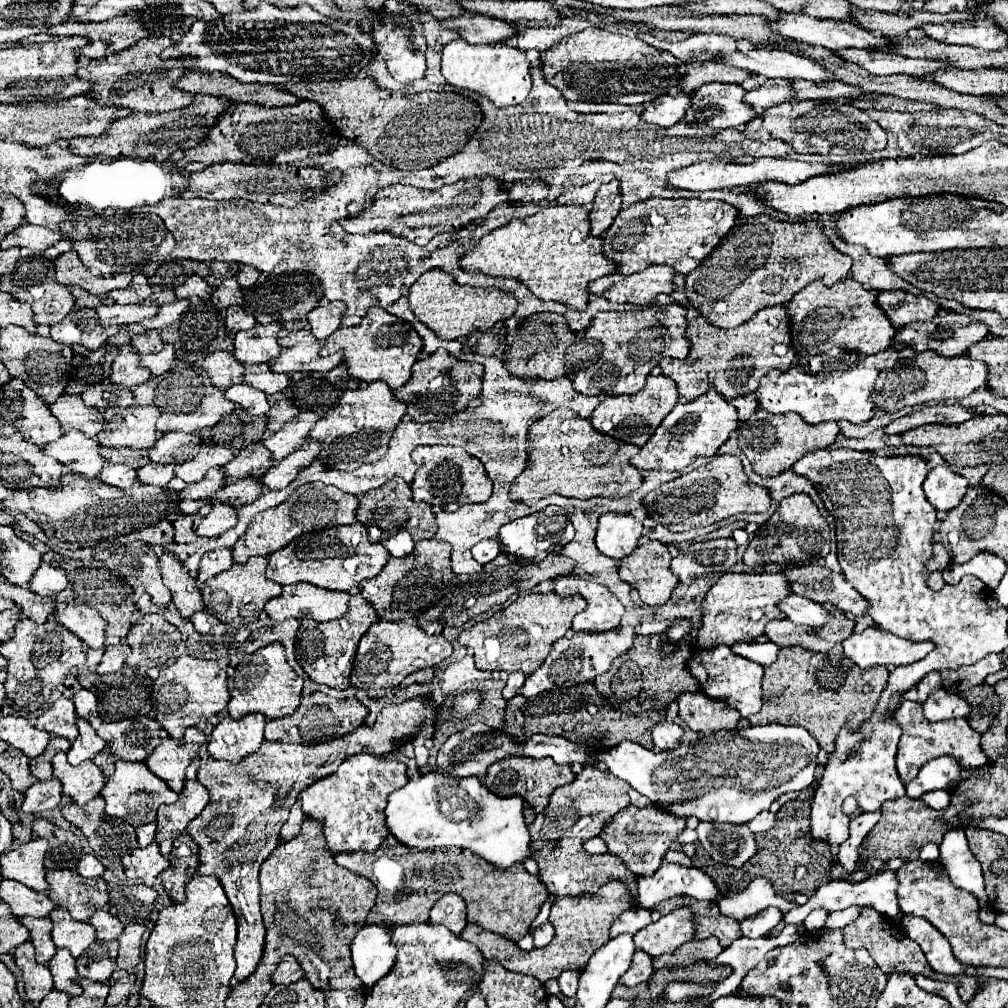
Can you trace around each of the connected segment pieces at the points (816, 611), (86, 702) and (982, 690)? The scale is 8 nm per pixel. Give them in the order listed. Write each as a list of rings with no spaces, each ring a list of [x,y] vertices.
[[[787,595],[781,603],[779,609],[785,613],[787,619],[791,619],[793,623],[799,625],[807,625],[807,627],[821,627],[827,621],[827,613],[829,609],[825,609],[825,605],[819,605],[811,599],[799,597],[799,595]]]
[[[81,689],[79,693],[75,693],[73,697],[73,703],[75,703],[75,709],[77,709],[77,715],[87,719],[87,721],[93,721],[99,717],[99,711],[97,711],[97,695],[89,689]]]
[[[977,685],[975,689],[967,689],[959,693],[971,705],[971,717],[967,717],[969,725],[983,733],[989,729],[993,717],[999,713],[999,697],[991,685]]]

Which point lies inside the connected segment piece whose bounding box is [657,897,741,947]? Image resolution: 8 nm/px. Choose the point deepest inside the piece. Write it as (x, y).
(709, 922)

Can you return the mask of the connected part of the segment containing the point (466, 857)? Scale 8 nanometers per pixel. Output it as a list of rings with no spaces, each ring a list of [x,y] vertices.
[[[393,835],[385,837],[377,853],[335,855],[335,863],[355,875],[371,879],[371,883],[377,887],[377,903],[367,915],[369,925],[423,923],[429,919],[429,909],[433,903],[445,893],[455,891],[467,903],[469,923],[503,933],[517,943],[523,935],[529,933],[531,923],[539,915],[539,909],[549,895],[547,887],[537,877],[531,877],[523,865],[501,871],[471,851],[455,847],[419,851],[399,843]]]

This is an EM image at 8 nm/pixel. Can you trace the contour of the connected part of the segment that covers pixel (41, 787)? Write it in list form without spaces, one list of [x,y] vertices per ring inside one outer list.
[[[57,777],[49,781],[37,781],[25,791],[25,801],[23,801],[23,811],[25,813],[43,813],[59,807],[61,803],[61,781]]]

